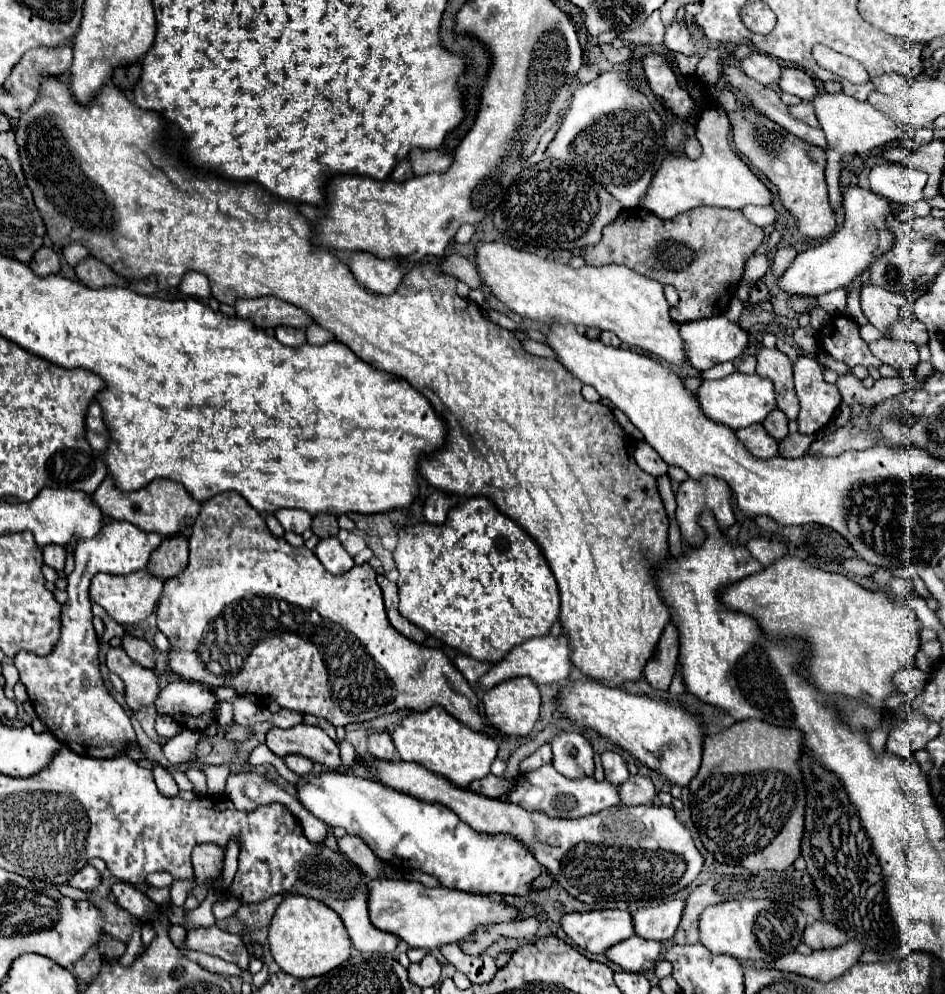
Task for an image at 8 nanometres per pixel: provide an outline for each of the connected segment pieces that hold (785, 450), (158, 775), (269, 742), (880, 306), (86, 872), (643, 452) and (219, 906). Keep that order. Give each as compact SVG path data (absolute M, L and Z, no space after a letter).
M800 432L788 434L788 438L784 438L784 442L778 444L778 454L784 458L802 458L808 452L812 440L814 436L804 436Z
M154 766L154 778L156 778L158 790L164 796L178 796L178 786L176 786L174 778L162 766Z
M298 724L288 730L272 728L266 734L266 746L280 758L288 754L298 754L328 768L340 766L338 744L318 726Z
M872 282L862 286L860 304L870 324L874 324L884 336L890 336L888 328L892 324L906 318L914 318L914 308L904 294L888 292L882 286L876 286Z
M84 866L84 868L82 868L78 874L74 874L72 880L68 882L68 886L80 888L80 890L88 890L88 892L96 890L100 884L102 884L102 878L100 878L100 874L98 874L92 866Z
M644 440L636 442L636 450L634 450L634 460L638 462L638 466L642 470L646 470L652 476L662 476L668 470L668 464L658 456L658 452Z
M226 896L212 906L212 914L216 920L224 920L224 918L230 918L238 910L238 906L240 906L238 900L234 900L232 896Z

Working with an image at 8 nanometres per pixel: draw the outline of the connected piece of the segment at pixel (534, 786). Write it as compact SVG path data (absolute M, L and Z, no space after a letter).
M546 764L526 776L520 776L516 788L512 790L512 794L508 796L508 800L512 804L524 806L526 810L540 810L546 812L548 816L558 816L558 818L580 818L586 814L596 814L604 808L616 806L620 804L620 792L618 786L604 780L596 780L594 776L584 776L578 780L566 778L560 772L556 772L556 768L552 764Z

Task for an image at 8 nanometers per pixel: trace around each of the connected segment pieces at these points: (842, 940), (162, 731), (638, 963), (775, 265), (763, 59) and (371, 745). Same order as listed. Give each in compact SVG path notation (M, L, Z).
M814 922L810 926L806 926L804 930L804 942L812 948L812 950L822 950L822 948L836 948L840 944L846 944L850 940L850 936L840 930L838 926L834 926L832 922Z
M158 714L156 716L156 732L158 732L158 736L172 738L172 736L182 732L182 726L174 720L174 716L170 716L170 714Z
M632 936L628 938L628 942L620 942L620 946L612 946L612 950L608 950L606 956L628 972L648 972L658 962L660 952L662 952L660 942Z
M778 246L774 256L772 256L772 264L770 264L770 270L774 272L774 276L780 276L792 264L796 254L798 252L794 246Z
M754 52L748 58L742 58L740 68L746 76L754 78L756 82L760 82L764 86L776 84L780 70L782 70L774 58L768 58L768 54L760 54L760 52Z
M370 732L368 734L368 752L380 760L396 760L396 748L388 732Z

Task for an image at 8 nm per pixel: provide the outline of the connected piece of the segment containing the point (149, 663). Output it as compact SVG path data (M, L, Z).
M126 634L126 636L122 638L122 648L124 648L126 654L128 654L136 664L140 664L142 668L148 668L148 670L154 670L154 668L156 668L154 648L152 648L146 640Z

